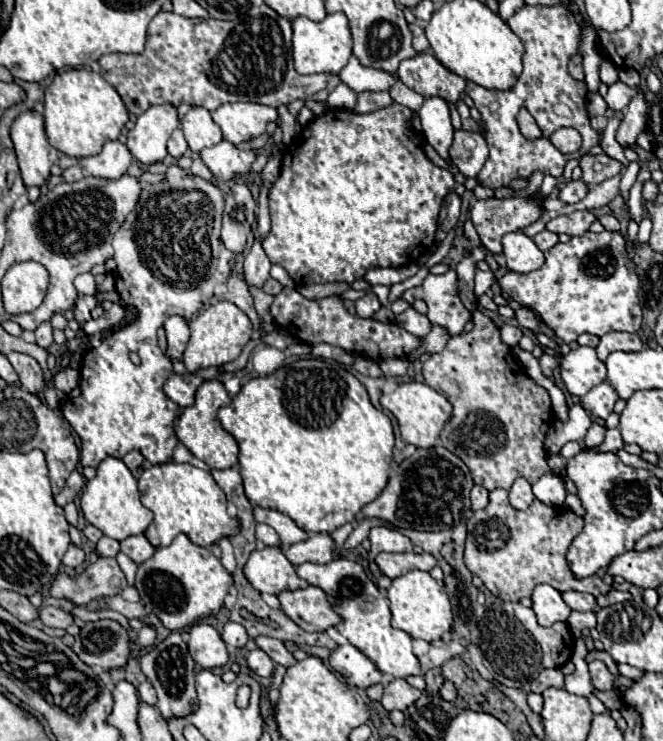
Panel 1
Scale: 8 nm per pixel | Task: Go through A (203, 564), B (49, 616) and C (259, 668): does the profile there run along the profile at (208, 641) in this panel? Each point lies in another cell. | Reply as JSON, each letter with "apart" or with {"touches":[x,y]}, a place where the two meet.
{"A":{"touches":[195,624]},"B":"apart","C":"apart"}

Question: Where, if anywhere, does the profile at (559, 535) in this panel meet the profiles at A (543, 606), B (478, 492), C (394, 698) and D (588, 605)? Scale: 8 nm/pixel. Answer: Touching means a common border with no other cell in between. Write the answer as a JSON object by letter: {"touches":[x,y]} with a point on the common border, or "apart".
{"A":{"touches":[548,585]},"B":{"touches":[486,504]},"C":"apart","D":{"touches":[580,591]}}

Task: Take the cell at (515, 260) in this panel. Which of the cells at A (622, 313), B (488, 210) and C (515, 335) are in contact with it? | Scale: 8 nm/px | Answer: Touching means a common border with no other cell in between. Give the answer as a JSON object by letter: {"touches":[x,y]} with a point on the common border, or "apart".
{"A":{"touches":[529,271]},"B":{"touches":[504,235]},"C":"apart"}

